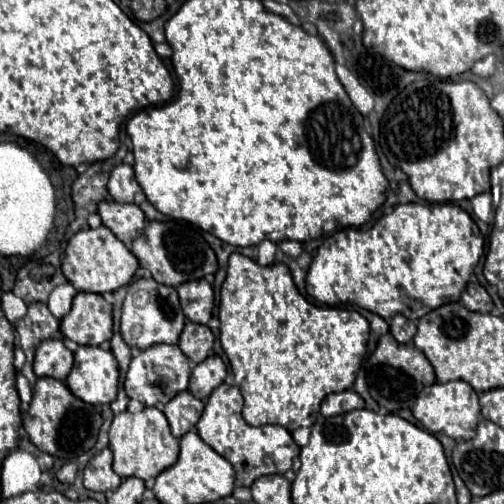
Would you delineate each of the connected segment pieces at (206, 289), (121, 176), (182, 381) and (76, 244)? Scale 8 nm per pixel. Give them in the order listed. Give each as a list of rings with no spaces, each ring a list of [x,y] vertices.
[[[206,279],[182,283],[178,287],[178,295],[180,295],[182,311],[190,321],[202,325],[210,321],[214,309],[214,291]]]
[[[126,163],[114,167],[110,173],[108,191],[110,191],[110,197],[118,203],[132,203],[134,195],[140,191],[140,185],[134,177],[134,169]]]
[[[159,344],[143,351],[133,349],[132,354],[132,363],[124,381],[124,389],[130,399],[138,399],[144,405],[156,405],[158,401],[168,403],[188,387],[192,367],[188,359],[184,359],[184,353],[178,345]]]
[[[100,225],[98,229],[78,231],[68,241],[68,247],[62,259],[62,271],[66,279],[74,285],[76,291],[88,291],[88,293],[108,293],[108,291],[116,291],[122,285],[128,285],[138,267],[140,267],[138,259],[104,225]]]

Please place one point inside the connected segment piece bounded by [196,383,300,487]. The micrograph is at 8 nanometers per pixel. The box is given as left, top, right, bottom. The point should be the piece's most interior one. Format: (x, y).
(253, 451)

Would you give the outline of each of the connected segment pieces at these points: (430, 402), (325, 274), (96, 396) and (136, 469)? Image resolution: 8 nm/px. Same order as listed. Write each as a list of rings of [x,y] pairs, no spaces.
[[[448,381],[424,387],[412,407],[412,413],[430,433],[446,433],[452,439],[472,439],[480,419],[480,405],[476,391],[466,381]]]
[[[406,203],[396,205],[390,215],[380,217],[370,229],[340,229],[332,233],[320,247],[306,275],[306,291],[310,297],[324,305],[336,307],[338,303],[358,305],[368,309],[386,321],[394,315],[404,315],[418,321],[428,311],[442,307],[444,303],[458,301],[474,267],[484,253],[484,239],[472,217],[456,203]]]
[[[80,345],[74,353],[74,367],[66,379],[70,391],[90,405],[108,405],[118,395],[118,361],[110,351]]]
[[[144,407],[138,413],[120,413],[110,427],[110,449],[114,453],[114,471],[120,477],[140,477],[148,489],[154,486],[155,478],[178,459],[178,439],[170,433],[166,415],[156,407]]]

